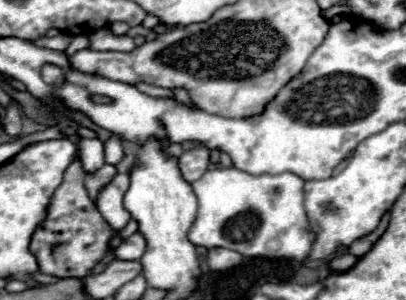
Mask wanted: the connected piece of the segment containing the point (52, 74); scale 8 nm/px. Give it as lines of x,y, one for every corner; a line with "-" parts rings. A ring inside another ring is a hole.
46,64
42,68
42,78
48,82
48,84
60,84
62,82
62,70
58,66
52,66
52,64

